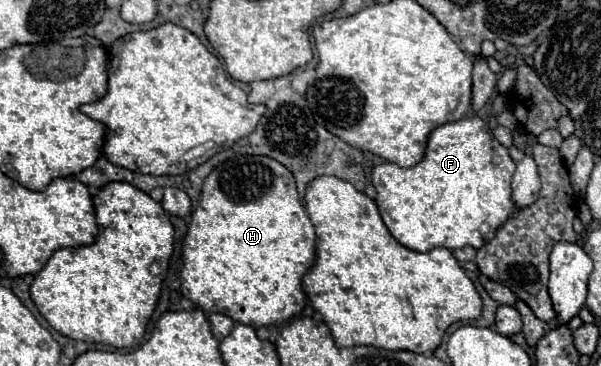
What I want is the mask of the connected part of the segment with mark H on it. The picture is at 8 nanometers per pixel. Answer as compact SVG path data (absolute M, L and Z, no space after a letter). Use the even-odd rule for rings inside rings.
M232 157L204 179L202 197L184 239L180 291L206 313L224 313L236 323L252 325L254 329L280 325L300 315L306 307L302 277L314 267L312 255L316 255L316 233L296 191L294 175L272 157Z

